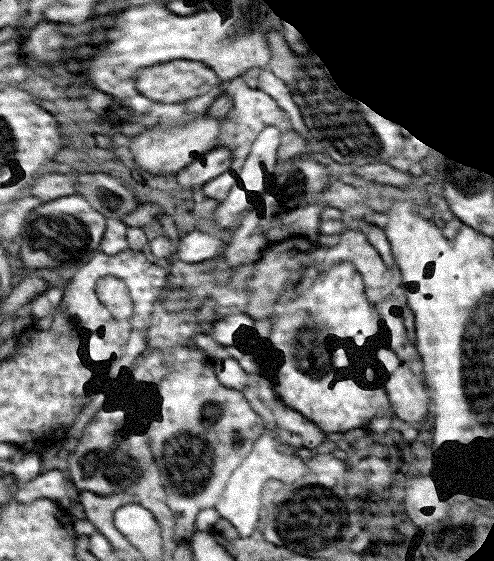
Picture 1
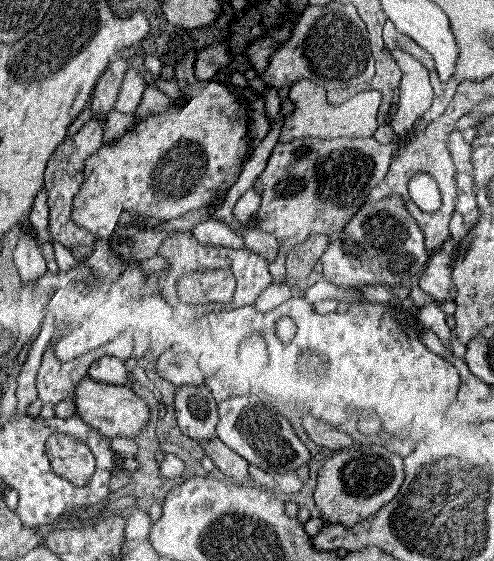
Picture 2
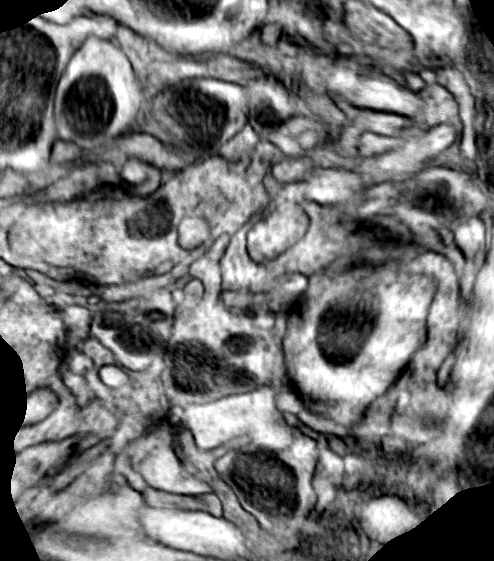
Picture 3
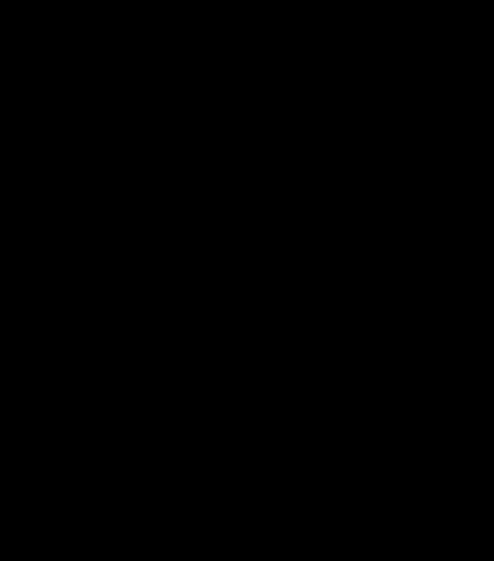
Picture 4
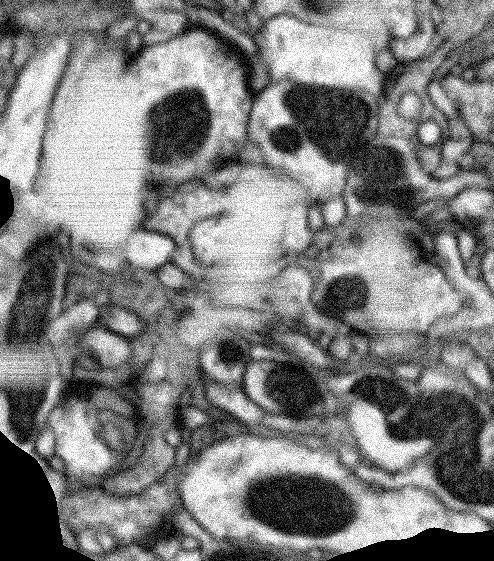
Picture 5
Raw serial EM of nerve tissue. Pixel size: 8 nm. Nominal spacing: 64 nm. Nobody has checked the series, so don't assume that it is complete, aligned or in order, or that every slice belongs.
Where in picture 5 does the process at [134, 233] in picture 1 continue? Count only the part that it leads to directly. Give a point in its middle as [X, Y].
[289, 294]

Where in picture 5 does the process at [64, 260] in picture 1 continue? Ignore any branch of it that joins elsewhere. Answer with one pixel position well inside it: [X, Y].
[281, 389]

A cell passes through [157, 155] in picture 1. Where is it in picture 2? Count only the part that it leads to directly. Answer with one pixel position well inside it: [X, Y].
[116, 410]

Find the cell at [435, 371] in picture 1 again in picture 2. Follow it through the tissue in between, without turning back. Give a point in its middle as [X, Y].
[35, 90]

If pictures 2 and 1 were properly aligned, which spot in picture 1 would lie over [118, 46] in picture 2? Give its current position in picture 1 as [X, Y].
[442, 410]

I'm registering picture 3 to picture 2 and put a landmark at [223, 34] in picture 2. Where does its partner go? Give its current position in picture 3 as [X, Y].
[345, 502]

